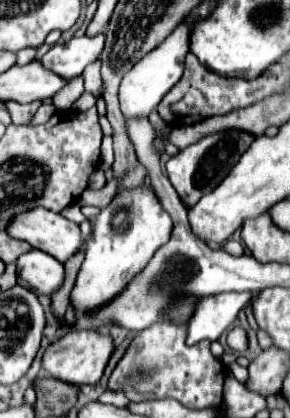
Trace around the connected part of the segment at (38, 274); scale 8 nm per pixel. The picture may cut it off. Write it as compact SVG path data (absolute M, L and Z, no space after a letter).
M32 249L24 255L20 255L20 259L16 261L20 285L24 285L24 261L36 261L36 265L32 265L32 269L30 269L30 281L38 295L54 295L58 291L58 287L62 287L64 265L38 249Z

